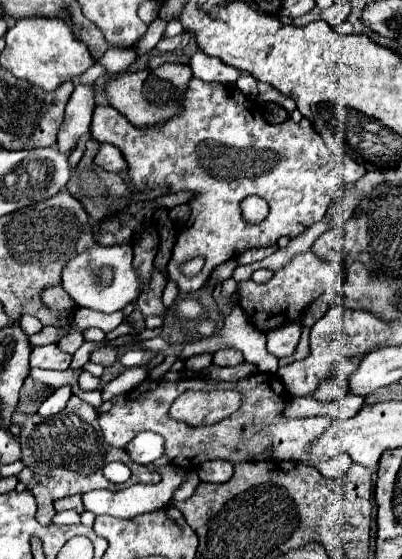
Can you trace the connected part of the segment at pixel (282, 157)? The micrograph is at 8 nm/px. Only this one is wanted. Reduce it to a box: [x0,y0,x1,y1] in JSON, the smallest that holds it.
[91,78,367,294]

